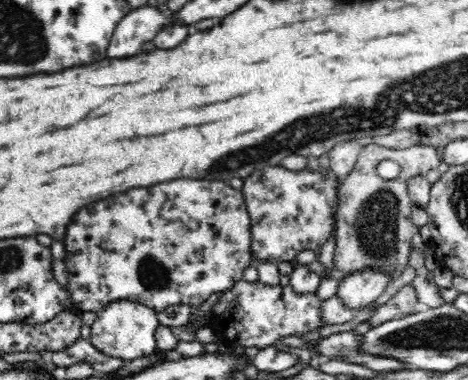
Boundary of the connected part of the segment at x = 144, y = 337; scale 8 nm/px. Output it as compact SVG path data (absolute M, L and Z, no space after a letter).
M129 300L111 302L96 313L96 320L90 326L91 334L88 340L98 352L124 362L154 355L157 348L154 332L159 326L156 314L156 311L141 302Z

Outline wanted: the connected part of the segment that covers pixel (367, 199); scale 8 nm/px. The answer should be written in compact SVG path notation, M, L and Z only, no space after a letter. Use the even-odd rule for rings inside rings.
M371 143L362 148L352 172L338 184L333 265L342 271L343 276L374 269L388 273L393 279L409 266L409 256L413 249L412 238L417 227L410 218L413 200L408 194L406 180L416 174L426 175L430 168L438 168L436 147L431 145L389 149ZM381 160L398 162L400 172L397 178L385 180L378 176L376 165Z

